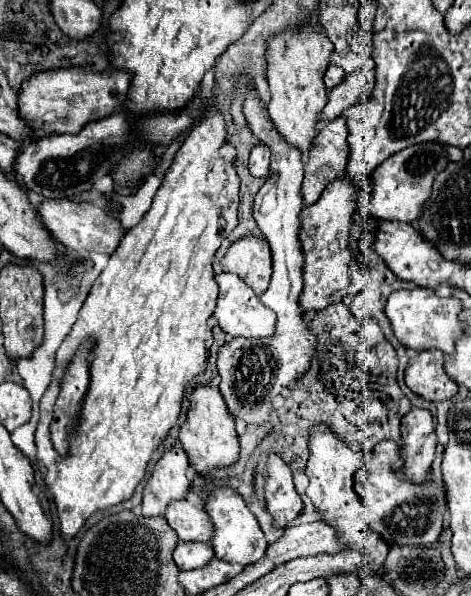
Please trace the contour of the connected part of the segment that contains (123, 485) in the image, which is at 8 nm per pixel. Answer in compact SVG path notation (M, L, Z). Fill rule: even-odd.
M209 103L209 107L205 107L205 115L201 115L199 123L195 123L189 137L177 151L173 165L167 169L163 183L153 197L151 209L125 233L119 247L109 257L107 267L93 283L83 307L79 309L75 325L55 355L53 381L41 399L41 419L35 431L35 445L37 459L47 467L45 483L55 497L61 533L65 539L75 537L85 519L97 509L123 503L135 493L153 451L177 423L185 387L207 367L207 347L213 343L207 319L213 315L219 293L213 273L213 259L223 237L229 235L237 225L239 207L239 177L235 163L221 157L219 149L223 145L227 145L225 119L217 103ZM85 339L95 339L91 385L81 407L79 425L69 441L69 455L61 457L53 449L49 437L53 403L59 395L59 383L65 367Z

